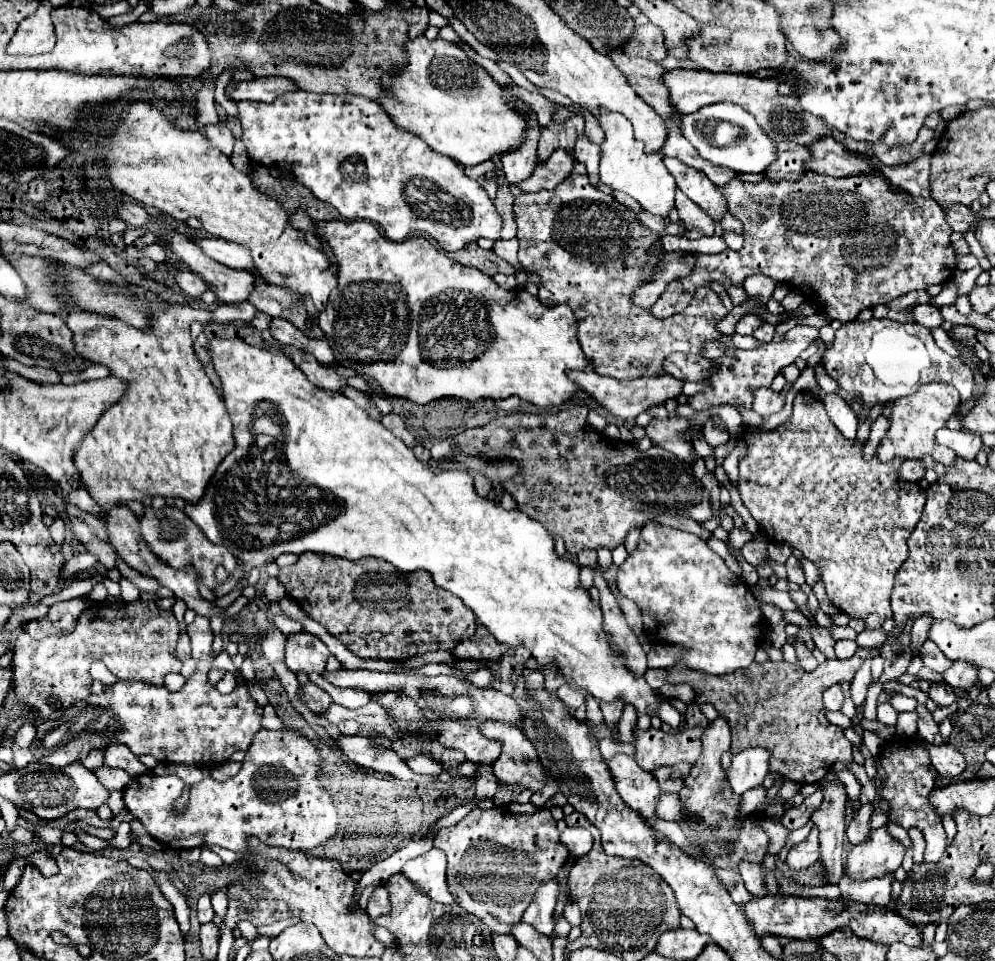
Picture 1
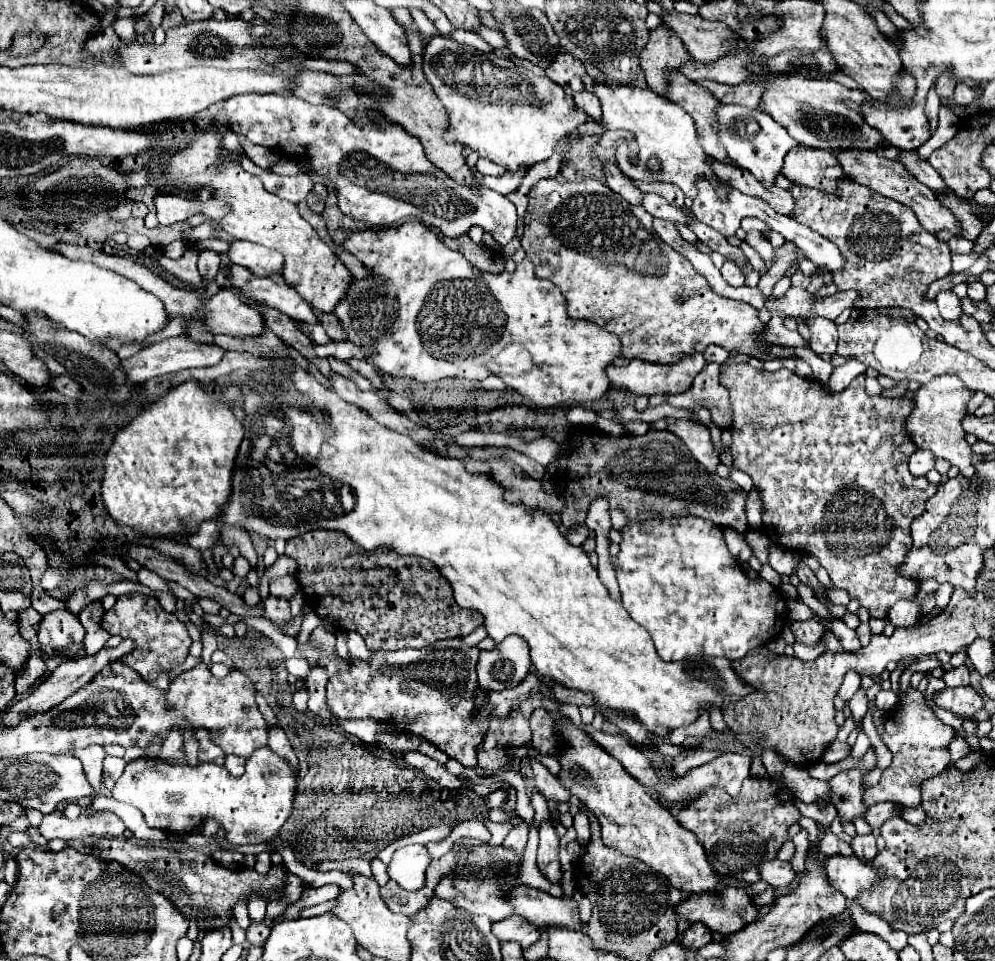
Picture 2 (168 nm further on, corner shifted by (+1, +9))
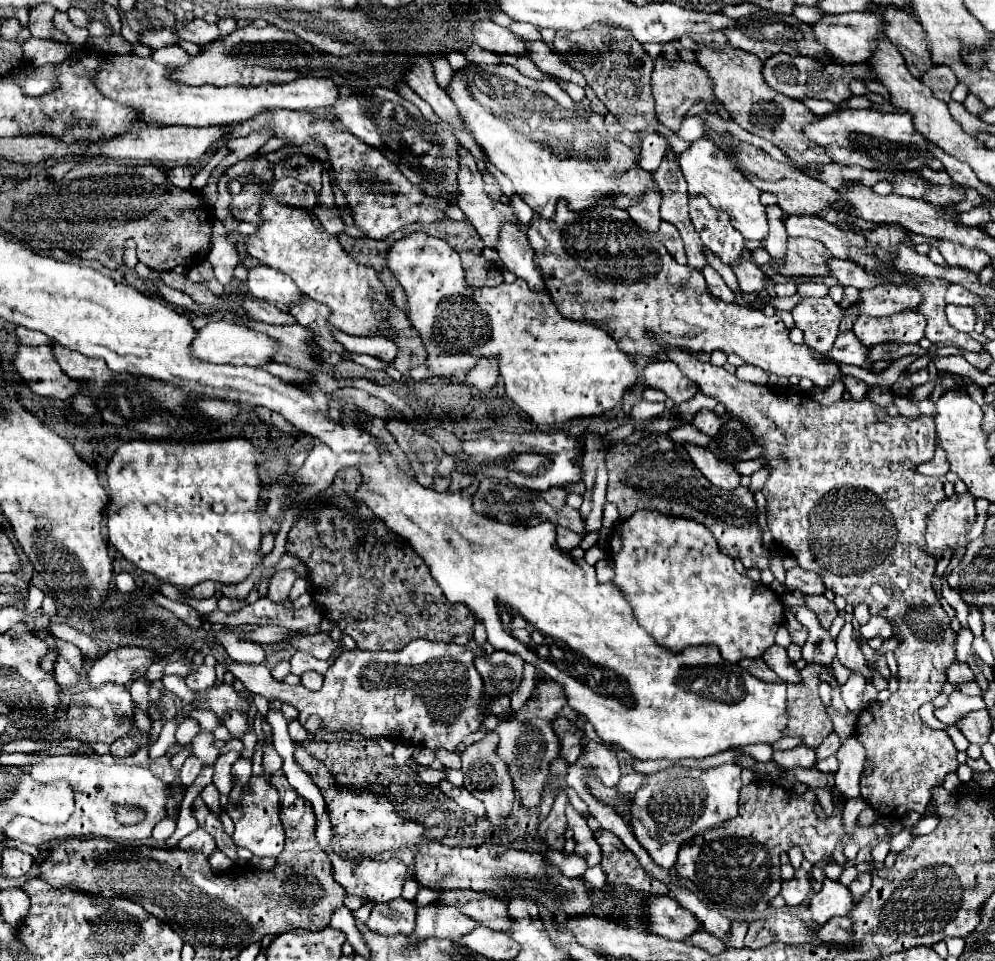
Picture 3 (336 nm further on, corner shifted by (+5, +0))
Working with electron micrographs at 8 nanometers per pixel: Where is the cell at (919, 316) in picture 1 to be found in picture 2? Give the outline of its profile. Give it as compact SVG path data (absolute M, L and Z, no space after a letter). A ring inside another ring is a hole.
M950 290L948 292L938 292L936 304L938 304L938 310L940 310L944 320L958 320L962 316L960 298Z

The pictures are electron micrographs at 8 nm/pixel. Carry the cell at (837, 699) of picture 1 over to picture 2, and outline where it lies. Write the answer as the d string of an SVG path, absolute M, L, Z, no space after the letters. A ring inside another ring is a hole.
M848 672L848 674L844 676L844 682L842 682L840 690L838 690L838 696L840 696L844 702L848 702L848 700L856 694L858 688L860 688L860 674L858 674L858 672Z

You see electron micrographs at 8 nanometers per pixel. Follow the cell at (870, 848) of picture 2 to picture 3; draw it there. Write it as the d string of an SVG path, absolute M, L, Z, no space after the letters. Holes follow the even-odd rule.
M870 871L862 873L856 881L850 883L850 891L852 891L852 895L854 895L854 901L858 901L868 889L870 889Z

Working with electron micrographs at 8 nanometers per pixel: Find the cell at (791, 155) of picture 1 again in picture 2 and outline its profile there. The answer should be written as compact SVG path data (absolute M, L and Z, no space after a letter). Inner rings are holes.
M796 146L786 154L782 174L796 184L818 188L828 194L834 194L840 182L850 180L834 154L804 146Z

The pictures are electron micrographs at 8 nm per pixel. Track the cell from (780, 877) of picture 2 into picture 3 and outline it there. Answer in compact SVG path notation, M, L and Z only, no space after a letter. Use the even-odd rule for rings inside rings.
M800 867L800 869L796 869L794 879L782 881L782 891L780 891L780 895L784 897L784 901L786 901L788 907L800 905L800 903L804 903L804 901L808 899L808 895L810 895L810 883L808 883L808 879L810 879L810 877L812 877L812 875Z

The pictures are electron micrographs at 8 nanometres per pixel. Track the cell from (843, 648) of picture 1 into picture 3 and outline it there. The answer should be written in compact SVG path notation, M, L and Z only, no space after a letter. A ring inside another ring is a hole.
M846 623L836 639L836 645L838 645L838 659L844 667L860 673L866 677L866 659L860 651L860 645L854 637L854 631L852 631L852 623Z

